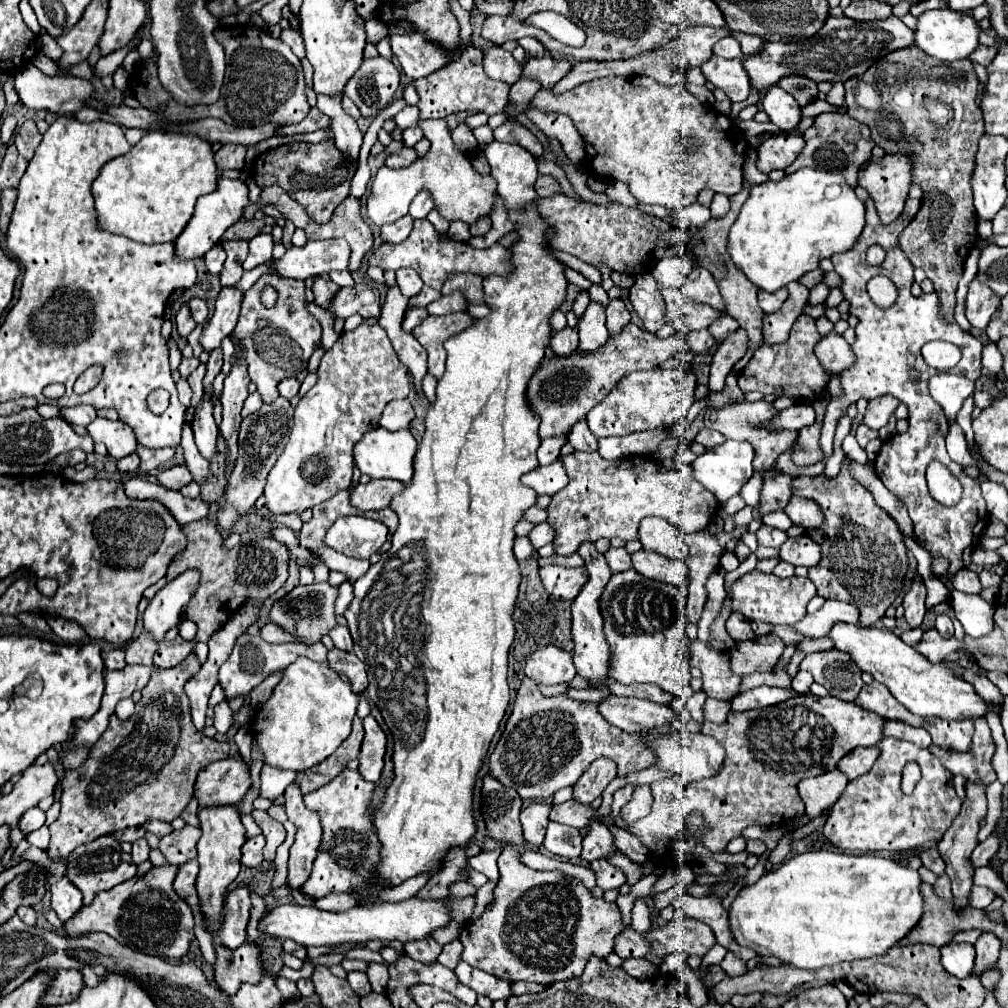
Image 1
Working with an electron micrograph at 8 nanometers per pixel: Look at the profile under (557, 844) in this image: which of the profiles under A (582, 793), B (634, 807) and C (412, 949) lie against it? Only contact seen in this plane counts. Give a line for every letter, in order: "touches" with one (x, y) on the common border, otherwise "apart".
A: apart
B: apart
C: apart

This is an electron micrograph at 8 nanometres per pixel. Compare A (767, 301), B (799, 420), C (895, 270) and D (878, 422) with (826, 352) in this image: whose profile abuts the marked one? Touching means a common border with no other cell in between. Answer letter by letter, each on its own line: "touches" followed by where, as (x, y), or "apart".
A: apart
B: apart
C: touches (853, 363)
D: apart

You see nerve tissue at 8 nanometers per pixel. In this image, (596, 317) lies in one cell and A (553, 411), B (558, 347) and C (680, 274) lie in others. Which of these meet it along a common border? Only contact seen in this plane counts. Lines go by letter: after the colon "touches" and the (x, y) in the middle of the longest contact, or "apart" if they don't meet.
A: touches (597, 349)
B: touches (578, 337)
C: apart

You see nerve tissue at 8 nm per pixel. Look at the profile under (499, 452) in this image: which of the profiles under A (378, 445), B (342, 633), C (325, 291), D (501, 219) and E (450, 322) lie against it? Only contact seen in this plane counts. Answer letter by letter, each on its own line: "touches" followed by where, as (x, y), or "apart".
A: touches (413, 464)
B: touches (350, 635)
C: apart
D: touches (507, 210)
E: touches (445, 349)

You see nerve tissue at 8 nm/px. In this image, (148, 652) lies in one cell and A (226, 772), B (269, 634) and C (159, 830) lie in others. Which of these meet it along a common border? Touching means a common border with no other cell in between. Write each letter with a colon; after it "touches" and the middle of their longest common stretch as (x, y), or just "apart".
A: apart
B: apart
C: apart

